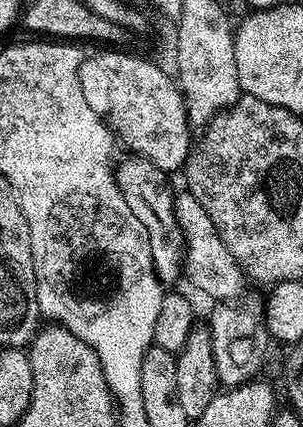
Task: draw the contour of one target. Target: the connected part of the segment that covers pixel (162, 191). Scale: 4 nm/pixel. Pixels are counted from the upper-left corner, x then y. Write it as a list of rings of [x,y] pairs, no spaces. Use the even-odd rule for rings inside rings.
[[[129,156],[122,163],[117,163],[116,177],[120,192],[128,200],[132,212],[144,224],[148,236],[148,248],[152,252],[152,264],[159,282],[169,284],[184,274],[186,256],[186,237],[182,235],[180,224],[174,211],[175,187],[170,187],[171,175],[161,170],[148,158]]]

